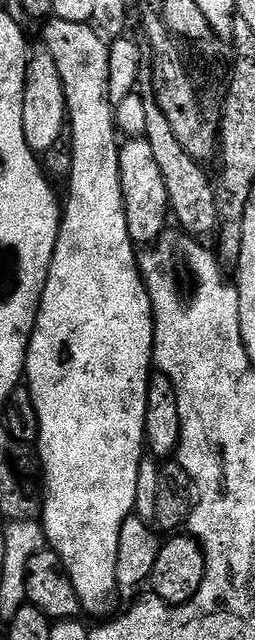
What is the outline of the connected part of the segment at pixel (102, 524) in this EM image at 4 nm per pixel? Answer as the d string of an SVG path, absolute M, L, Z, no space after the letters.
M52 17L43 30L42 45L53 56L53 64L57 64L57 72L61 72L61 84L65 88L66 121L69 123L71 147L73 148L73 168L69 172L71 178L71 195L61 210L59 235L53 252L53 260L49 264L49 276L45 280L45 292L41 296L41 304L37 312L37 320L33 328L31 343L27 349L27 369L25 371L25 385L33 396L33 408L37 408L39 417L39 441L37 443L37 462L41 467L43 480L43 525L46 545L54 550L67 569L69 580L73 584L73 592L77 592L82 613L92 614L95 620L103 620L115 606L121 594L121 587L117 584L117 543L121 541L121 524L132 517L137 496L137 472L141 460L145 457L145 408L147 407L147 393L153 373L153 351L155 349L155 321L153 308L149 300L149 292L143 283L143 276L139 272L137 247L132 242L127 231L125 220L125 202L121 192L121 168L119 167L119 147L115 112L113 103L107 93L109 88L109 46L104 35L95 29L94 25L85 22L66 22Z

